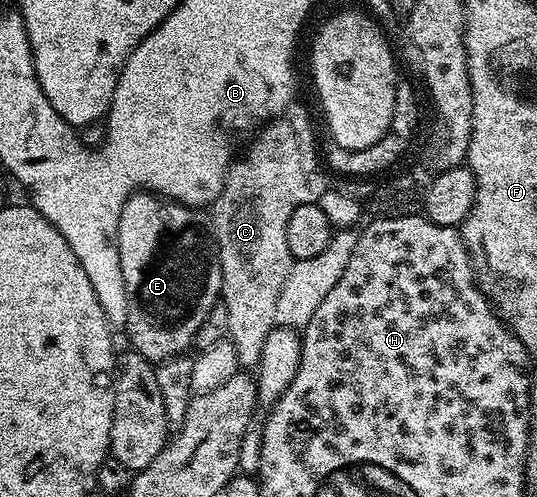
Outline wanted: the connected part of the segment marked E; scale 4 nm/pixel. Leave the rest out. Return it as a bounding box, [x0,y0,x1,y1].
[117,192,221,364]

